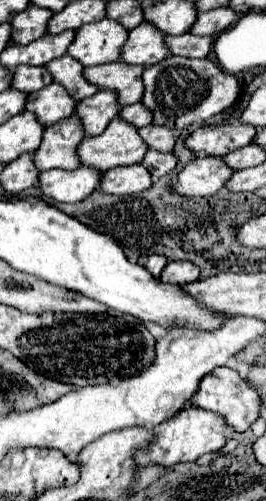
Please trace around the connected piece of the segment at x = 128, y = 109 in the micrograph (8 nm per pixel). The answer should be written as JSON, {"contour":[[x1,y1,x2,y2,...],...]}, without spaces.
{"contour":[[138,102,138,104,124,106,120,110,120,118,126,120,126,122,130,122,130,124,134,124,136,128,142,128,142,126,146,126,146,124,152,122,152,112,144,104]]}

